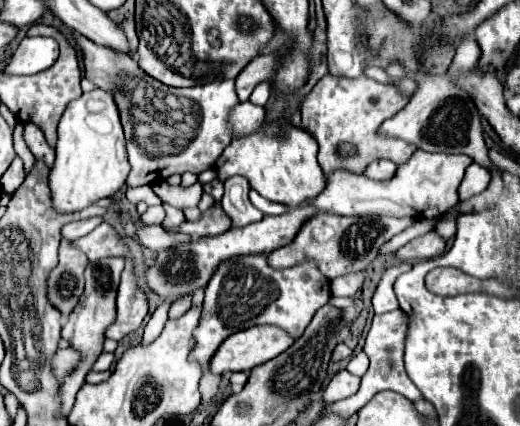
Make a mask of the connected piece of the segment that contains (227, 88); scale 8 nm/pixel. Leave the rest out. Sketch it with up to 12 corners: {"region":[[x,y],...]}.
{"region":[[82,35],[86,77],[116,97],[126,187],[214,167],[234,79],[166,87]]}

